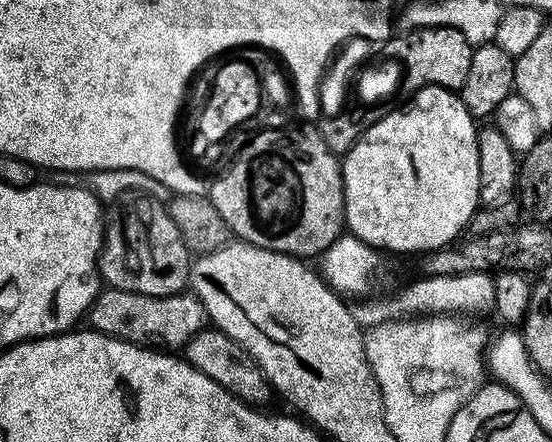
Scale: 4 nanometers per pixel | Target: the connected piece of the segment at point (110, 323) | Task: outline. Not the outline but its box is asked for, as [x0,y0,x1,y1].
[86,287,205,350]

